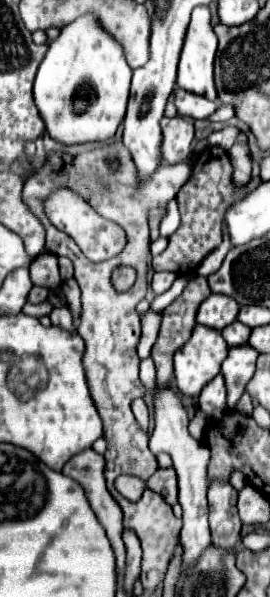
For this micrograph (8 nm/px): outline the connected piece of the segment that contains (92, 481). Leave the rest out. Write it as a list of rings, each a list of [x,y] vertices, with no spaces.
[[[88,448],[86,452],[80,452],[80,454],[72,456],[72,458],[64,464],[62,474],[74,478],[74,480],[84,488],[86,498],[88,498],[92,510],[96,512],[100,524],[102,524],[102,526],[106,528],[106,532],[108,532],[108,538],[110,538],[112,548],[114,548],[114,552],[116,552],[116,566],[118,566],[118,570],[122,572],[122,570],[124,570],[124,560],[126,560],[126,546],[124,546],[122,536],[120,536],[120,532],[122,532],[122,510],[120,510],[120,506],[116,504],[116,500],[112,498],[112,494],[110,494],[108,488],[106,488],[106,480],[104,480],[104,456],[100,456],[98,452],[94,452],[92,448]]]

